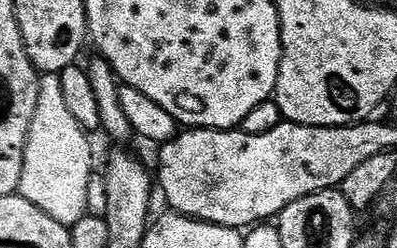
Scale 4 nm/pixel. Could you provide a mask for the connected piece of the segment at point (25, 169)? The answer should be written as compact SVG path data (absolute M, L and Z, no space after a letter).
M57 80L50 81L41 86L38 95L38 106L30 124L30 134L26 140L26 150L22 156L22 178L18 184L21 196L27 197L40 211L52 215L56 223L72 227L78 221L86 221L88 214L88 183L92 176L90 168L94 165L94 153L90 150L90 141L87 130L83 129L76 119L72 119L72 111L64 103L62 88Z

